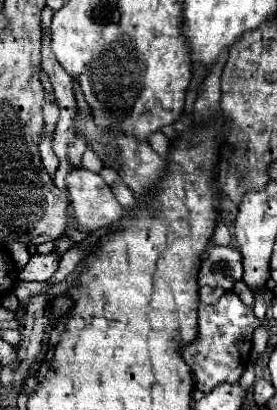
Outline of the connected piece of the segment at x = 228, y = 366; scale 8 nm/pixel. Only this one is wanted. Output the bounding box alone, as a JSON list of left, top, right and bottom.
[179,292,261,392]

